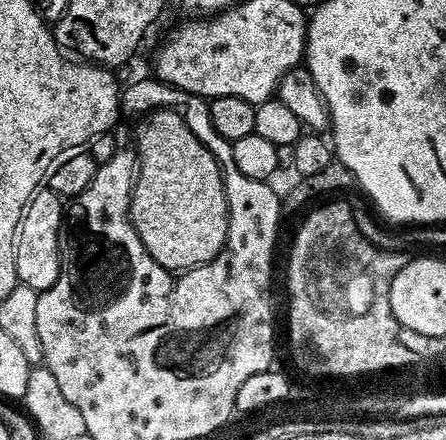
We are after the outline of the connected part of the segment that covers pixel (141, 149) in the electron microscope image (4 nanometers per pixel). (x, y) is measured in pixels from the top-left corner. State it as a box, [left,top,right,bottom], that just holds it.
[129,107,229,272]

